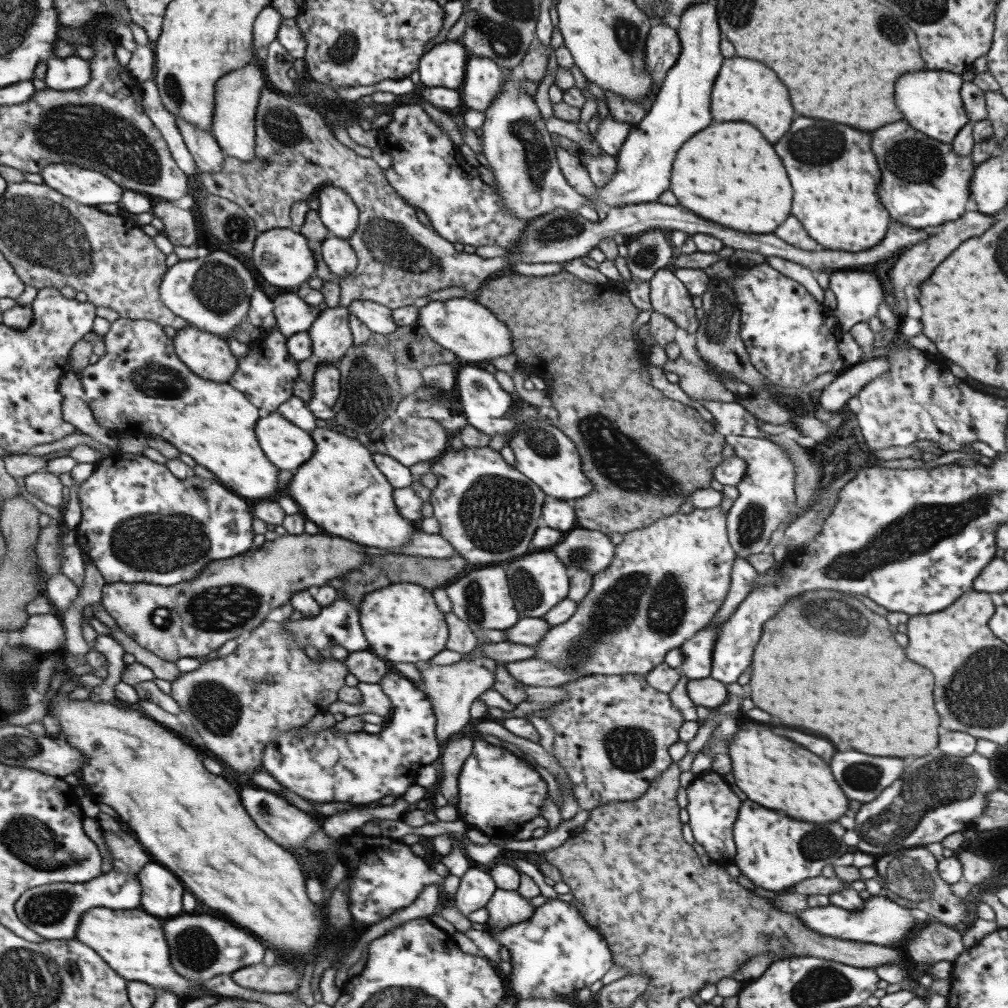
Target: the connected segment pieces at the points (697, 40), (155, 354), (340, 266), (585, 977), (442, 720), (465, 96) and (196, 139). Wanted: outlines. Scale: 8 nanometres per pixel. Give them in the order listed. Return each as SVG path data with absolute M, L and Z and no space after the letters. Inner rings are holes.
M707 1L686 6L679 15L676 33L681 45L679 57L663 78L649 113L637 125L631 126L622 142L611 181L601 189L595 188L596 198L586 199L586 204L575 210L589 222L601 220L607 208L656 201L669 186L671 160L675 158L679 146L711 122L709 92L722 62L716 8ZM597 207L601 207L602 212L598 212Z
M118 317L101 337L103 355L77 372L84 394L90 397L88 407L92 417L101 428L116 436L163 438L179 452L191 456L199 466L213 472L223 487L237 496L267 500L277 494L277 468L263 456L253 434L259 412L245 400L244 394L229 383L213 382L193 374L178 359L172 339L167 338L163 328L155 322Z
M327 236L320 242L320 254L332 276L337 280L351 274L356 267L356 256L350 244L342 238Z
M548 899L521 922L502 929L489 928L487 923L484 926L509 952L511 972L504 976L505 986L519 998L563 1001L573 991L599 980L613 965L601 933L591 928L569 902Z
M466 661L455 662L449 666L433 666L429 662L420 662L414 664L417 671L420 672L423 682L417 682L423 692L430 698L432 711L435 721L436 741L443 746L455 734L463 730L463 726L469 723L469 706L471 702L485 690L491 688L494 682L494 675L488 672L480 664L467 663Z
M471 57L465 64L465 77L459 91L461 100L468 110L484 113L503 84L505 74L489 58Z
M175 118L175 126L178 128L197 170L207 176L217 175L221 168L223 153L212 135L183 122L181 118Z

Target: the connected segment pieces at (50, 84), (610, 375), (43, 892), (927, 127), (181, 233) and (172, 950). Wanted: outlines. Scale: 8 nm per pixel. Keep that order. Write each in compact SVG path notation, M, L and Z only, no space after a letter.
M74 55L66 58L49 57L44 73L43 82L46 89L57 91L77 90L86 86L91 76L87 60Z
M559 270L556 274L544 276L523 276L511 273L502 278L491 279L487 284L481 286L477 290L475 301L490 310L499 319L499 322L503 322L510 330L514 348L512 355L516 356L519 366L524 367L525 371L532 371L543 376L546 386L545 392L556 410L554 423L566 437L573 441L577 449L581 472L591 482L589 494L573 500L577 526L595 530L605 535L611 533L625 535L629 531L653 524L655 519L675 514L680 506L690 498L690 494L694 490L709 488L712 470L722 461L721 450L723 450L724 437L714 429L713 425L703 420L692 407L663 397L660 391L649 384L646 370L650 366L648 356L651 345L647 346L645 340L640 341L635 334L637 326L633 326L633 322L639 310L629 301L624 290L612 292L608 283L589 284L563 270Z
M110 870L82 883L51 883L29 888L14 904L17 918L41 938L69 940L74 938L80 916L96 906L111 910L139 909L141 887L136 874Z
M921 70L901 74L895 80L895 104L905 122L939 142L949 143L957 131L968 121L960 99L961 76L943 70Z
M158 201L150 210L161 220L163 229L159 231L167 237L172 246L191 247L195 242L195 222L188 210L183 210L169 201Z
M181 914L161 920L161 928L169 949L169 962L173 970L187 980L209 980L217 975L230 975L247 964L262 962L266 949L251 932L221 918Z

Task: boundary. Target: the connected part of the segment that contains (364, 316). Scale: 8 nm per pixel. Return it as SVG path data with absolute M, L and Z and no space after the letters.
M353 299L347 307L348 312L372 333L385 336L397 329L393 319L391 319L391 310L386 306L368 300Z

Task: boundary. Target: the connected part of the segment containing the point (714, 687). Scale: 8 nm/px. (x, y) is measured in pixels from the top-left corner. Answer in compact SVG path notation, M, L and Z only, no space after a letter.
M710 676L704 679L688 680L686 692L695 706L715 709L729 698L726 685Z

